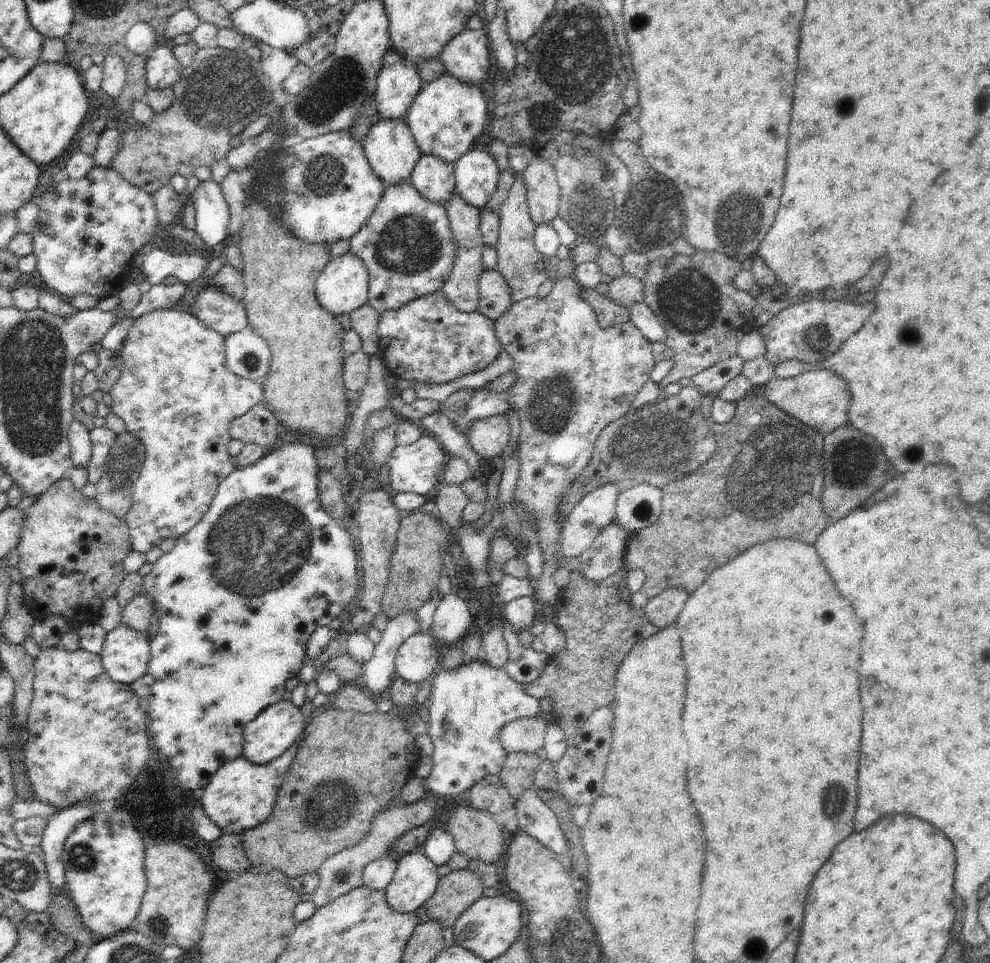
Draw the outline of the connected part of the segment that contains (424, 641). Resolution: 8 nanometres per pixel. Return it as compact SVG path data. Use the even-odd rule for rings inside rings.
M427 632L409 636L395 656L396 677L420 684L430 679L440 667L441 652L437 641Z

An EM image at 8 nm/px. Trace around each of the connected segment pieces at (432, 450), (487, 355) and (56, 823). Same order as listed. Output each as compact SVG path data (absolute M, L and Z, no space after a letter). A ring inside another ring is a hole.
M426 433L412 444L398 445L387 460L390 478L388 487L394 494L414 493L428 497L440 486L442 474L451 457L437 438Z
M443 289L411 300L399 309L384 311L377 324L378 354L384 358L388 374L425 385L451 383L464 375L484 370L503 350L495 333L495 322L477 310L471 313L459 311L446 298Z
M86 799L47 818L46 828L43 832L41 847L44 852L44 862L47 866L47 877L52 885L52 892L65 890L65 870L61 854L66 839L85 820L93 817L96 812L94 799Z

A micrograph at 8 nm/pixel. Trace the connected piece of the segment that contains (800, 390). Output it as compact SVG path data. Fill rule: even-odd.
M829 370L809 371L793 378L772 377L762 394L786 414L793 416L822 434L829 435L835 429L848 424L847 412L850 406L850 391L847 382Z

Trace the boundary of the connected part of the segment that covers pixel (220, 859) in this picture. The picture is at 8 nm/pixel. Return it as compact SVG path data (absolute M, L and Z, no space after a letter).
M220 835L211 842L212 858L224 872L243 873L249 870L250 861L243 849L243 835Z

